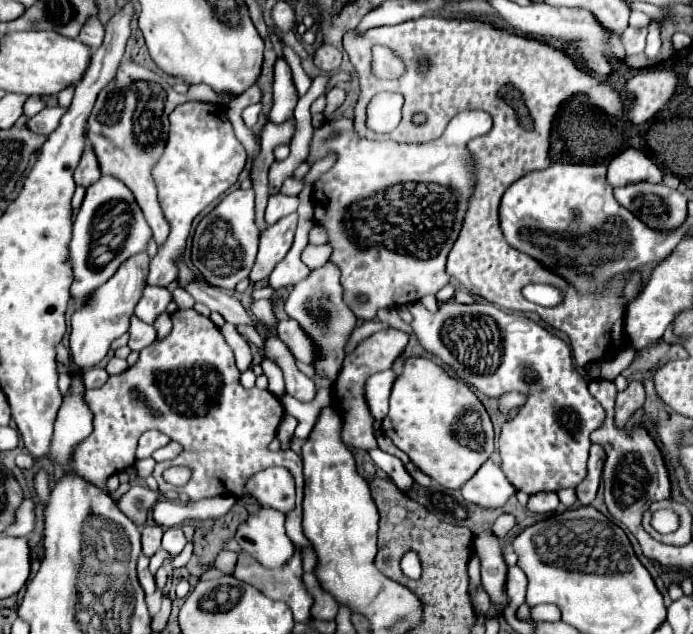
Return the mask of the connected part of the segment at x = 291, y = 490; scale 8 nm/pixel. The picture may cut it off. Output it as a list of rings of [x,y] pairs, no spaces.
[[[285,467],[259,471],[251,481],[247,481],[247,493],[277,511],[291,511],[295,507],[295,479]]]

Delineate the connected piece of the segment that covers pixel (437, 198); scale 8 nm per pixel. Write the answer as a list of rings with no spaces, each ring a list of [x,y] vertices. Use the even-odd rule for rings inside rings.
[[[461,111],[451,119],[445,133],[431,143],[423,145],[403,145],[395,141],[367,141],[359,139],[353,133],[353,119],[337,119],[327,121],[323,127],[313,131],[313,139],[309,143],[307,163],[327,157],[329,153],[337,155],[335,165],[323,173],[313,185],[313,197],[321,203],[321,209],[315,209],[315,221],[327,231],[329,245],[333,253],[329,263],[337,265],[341,271],[341,287],[343,301],[353,307],[357,319],[367,321],[373,319],[381,307],[401,307],[419,301],[423,295],[435,295],[441,287],[449,283],[449,275],[445,273],[445,259],[451,251],[461,223],[463,213],[467,209],[467,201],[473,185],[473,163],[467,153],[467,143],[491,129],[491,117],[487,111]],[[339,131],[341,135],[335,139],[327,139],[329,133]],[[409,183],[417,185],[413,191],[417,195],[409,195]],[[357,295],[367,295],[369,303],[357,303]]]

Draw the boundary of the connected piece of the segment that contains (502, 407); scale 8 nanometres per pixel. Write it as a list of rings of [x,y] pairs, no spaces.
[[[507,393],[507,395],[503,395],[499,399],[499,413],[501,415],[507,415],[511,409],[523,405],[523,401],[525,401],[525,397],[519,395],[519,393]]]

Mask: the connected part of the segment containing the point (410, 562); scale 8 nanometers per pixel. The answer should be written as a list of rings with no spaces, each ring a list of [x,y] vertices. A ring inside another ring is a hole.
[[[407,551],[401,559],[401,571],[409,577],[409,579],[419,579],[421,577],[421,561],[417,557],[415,551]]]

